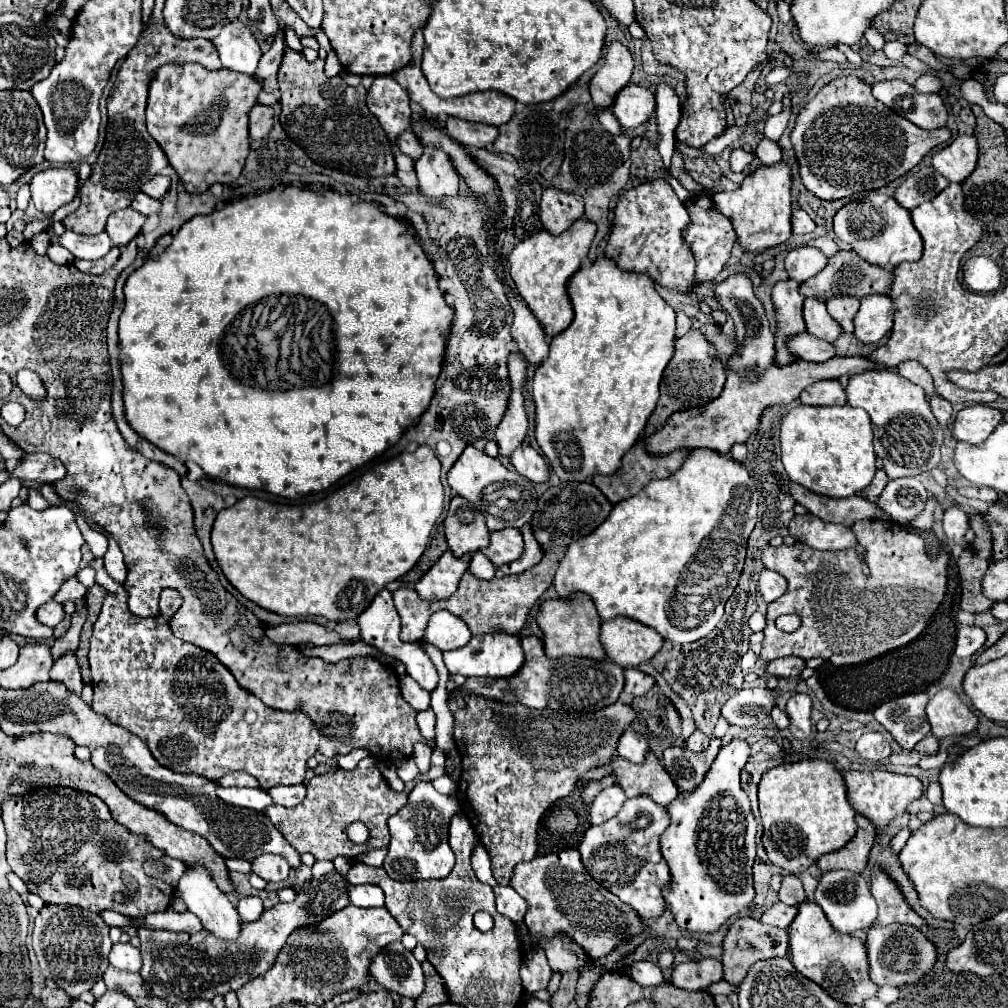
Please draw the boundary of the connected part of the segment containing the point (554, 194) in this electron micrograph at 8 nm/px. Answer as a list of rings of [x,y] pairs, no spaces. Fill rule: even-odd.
[[[546,189],[542,193],[540,203],[540,221],[544,231],[550,235],[560,235],[568,227],[572,227],[574,221],[584,217],[584,201],[578,195],[568,195],[558,189]]]

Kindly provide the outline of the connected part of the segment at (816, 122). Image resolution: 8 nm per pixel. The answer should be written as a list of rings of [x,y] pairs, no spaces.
[[[846,75],[826,83],[798,113],[790,133],[804,187],[822,201],[836,201],[858,191],[880,189],[906,175],[936,145],[948,141],[946,127],[924,131],[874,99],[870,83]]]

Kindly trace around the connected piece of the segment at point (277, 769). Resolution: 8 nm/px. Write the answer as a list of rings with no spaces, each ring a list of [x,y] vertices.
[[[92,559],[90,567],[96,571],[96,583],[110,593],[94,623],[88,651],[94,687],[92,709],[110,719],[110,723],[138,735],[154,759],[176,773],[198,773],[210,781],[218,781],[226,773],[246,771],[254,775],[266,791],[276,785],[302,783],[306,761],[316,753],[320,741],[312,719],[300,711],[280,711],[264,705],[256,695],[242,689],[234,675],[212,653],[174,637],[166,617],[142,619],[132,615],[128,609],[128,591],[108,575],[104,559]]]

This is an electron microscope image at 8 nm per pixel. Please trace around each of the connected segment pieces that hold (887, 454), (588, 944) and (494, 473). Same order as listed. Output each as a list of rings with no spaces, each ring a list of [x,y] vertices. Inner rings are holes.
[[[866,371],[866,373],[850,377],[846,395],[848,395],[850,407],[860,407],[870,415],[872,425],[874,425],[874,451],[882,459],[884,471],[888,473],[890,479],[916,477],[916,475],[940,465],[940,449],[942,449],[944,429],[932,415],[922,387],[914,385],[912,381],[908,381],[906,377],[902,377],[896,371]]]
[[[562,849],[558,853],[534,857],[528,863],[518,863],[510,887],[528,903],[524,923],[534,935],[554,937],[566,933],[590,957],[606,955],[622,939],[642,931],[642,919],[638,913],[588,875],[576,849]]]
[[[472,445],[462,451],[460,459],[450,469],[448,485],[470,503],[480,503],[486,507],[486,525],[490,531],[502,531],[506,527],[522,529],[536,509],[534,485],[522,475],[516,475],[516,471],[506,469],[500,459],[492,459]]]

